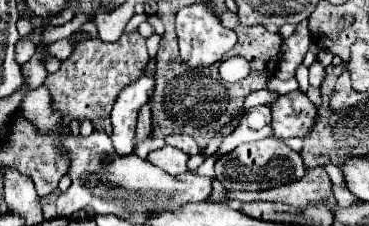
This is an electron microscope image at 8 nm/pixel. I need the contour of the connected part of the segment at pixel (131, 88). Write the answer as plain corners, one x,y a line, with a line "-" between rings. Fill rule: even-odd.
151,58
145,68
141,70
139,78
127,84
111,112
111,122
113,122
113,146
115,152
125,156
131,154
135,148
135,124
137,124
137,114
141,106
145,106
155,90
155,70
157,70
157,60

